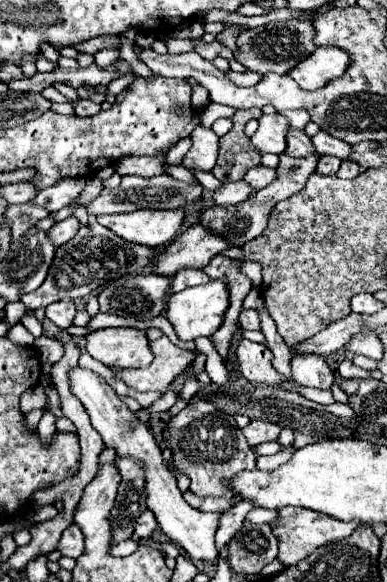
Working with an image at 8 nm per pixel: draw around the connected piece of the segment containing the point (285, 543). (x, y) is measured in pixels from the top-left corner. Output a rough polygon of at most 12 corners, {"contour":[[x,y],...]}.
{"contour":[[286,506],[272,522],[286,566],[350,536],[358,520]]}

